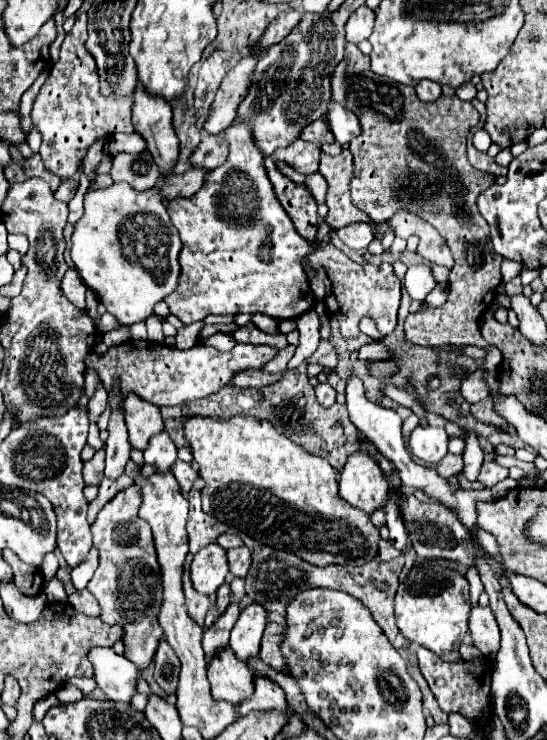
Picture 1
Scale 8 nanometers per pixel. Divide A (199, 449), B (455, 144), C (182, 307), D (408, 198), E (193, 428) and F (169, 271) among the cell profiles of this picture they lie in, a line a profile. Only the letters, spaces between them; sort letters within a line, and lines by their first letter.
A E
B D
C
F

